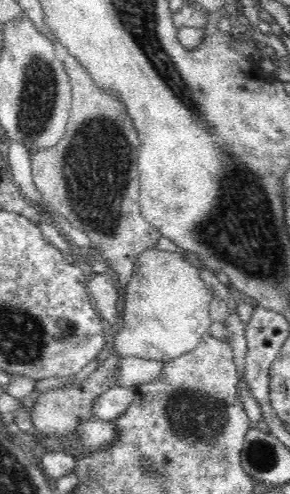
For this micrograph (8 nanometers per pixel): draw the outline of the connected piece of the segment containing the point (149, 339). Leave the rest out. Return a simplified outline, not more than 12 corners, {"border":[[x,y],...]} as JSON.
{"border":[[179,252],[139,254],[114,352],[197,348],[217,294]]}

